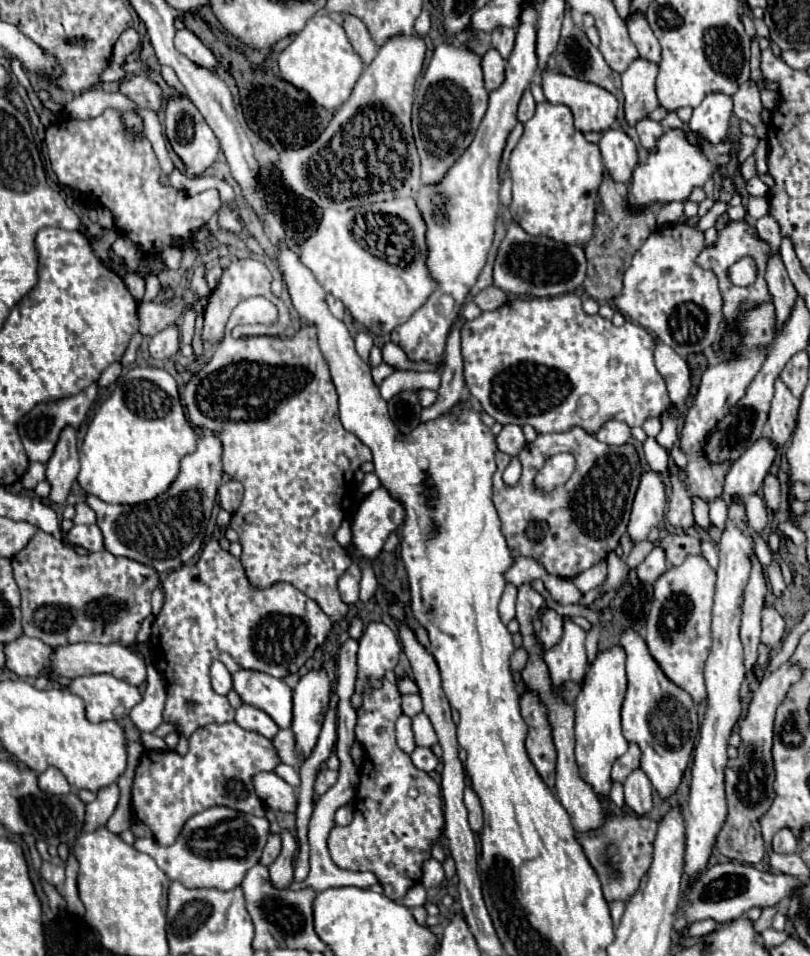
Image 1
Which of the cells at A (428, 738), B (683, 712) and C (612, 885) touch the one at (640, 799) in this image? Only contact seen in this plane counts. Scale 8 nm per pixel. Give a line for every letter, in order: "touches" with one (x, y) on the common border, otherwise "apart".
A: apart
B: touches (647, 778)
C: touches (638, 814)

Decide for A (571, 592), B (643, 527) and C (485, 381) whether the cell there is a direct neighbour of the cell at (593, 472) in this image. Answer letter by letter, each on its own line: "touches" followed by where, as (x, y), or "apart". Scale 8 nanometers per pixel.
A: touches (558, 576)
B: touches (633, 501)
C: touches (569, 430)

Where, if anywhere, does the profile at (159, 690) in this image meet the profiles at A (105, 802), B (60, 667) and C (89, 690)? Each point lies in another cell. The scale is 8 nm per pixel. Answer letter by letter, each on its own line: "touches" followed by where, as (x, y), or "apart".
A: apart
B: touches (146, 674)
C: touches (137, 703)

